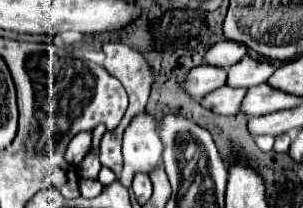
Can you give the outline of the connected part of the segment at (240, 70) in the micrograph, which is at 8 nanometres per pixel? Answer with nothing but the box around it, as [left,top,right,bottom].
[226,56,276,88]

